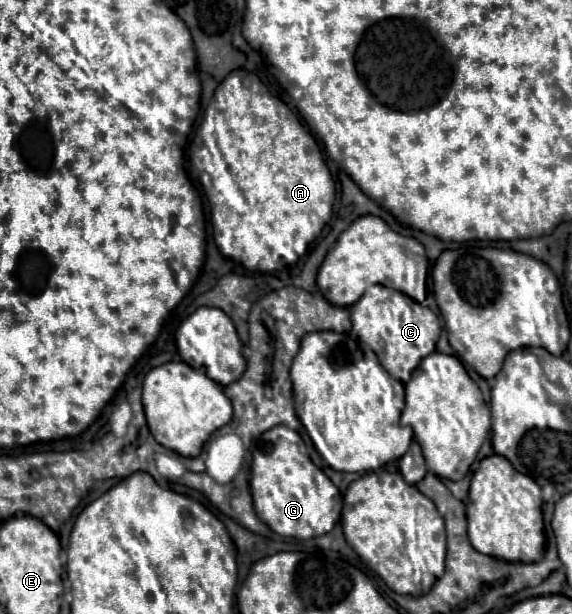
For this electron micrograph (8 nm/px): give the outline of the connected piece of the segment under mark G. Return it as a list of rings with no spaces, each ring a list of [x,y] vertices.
[[[285,425],[264,433],[254,447],[250,491],[256,515],[278,535],[310,539],[328,533],[342,511],[342,495],[336,485],[312,463],[300,435]]]

